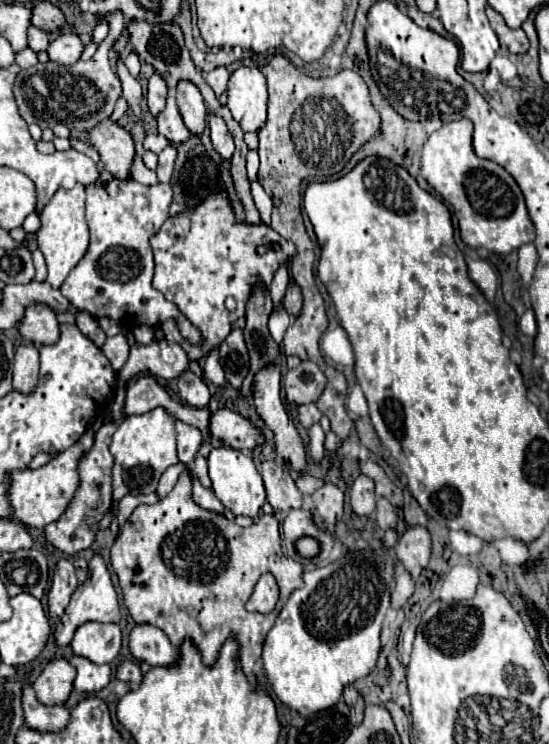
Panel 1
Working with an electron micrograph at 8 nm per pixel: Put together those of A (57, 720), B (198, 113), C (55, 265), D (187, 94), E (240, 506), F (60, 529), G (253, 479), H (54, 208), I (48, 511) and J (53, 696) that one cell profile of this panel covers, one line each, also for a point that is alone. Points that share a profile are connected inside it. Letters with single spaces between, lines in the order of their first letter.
A
B D
C H
E G
F
I
J

